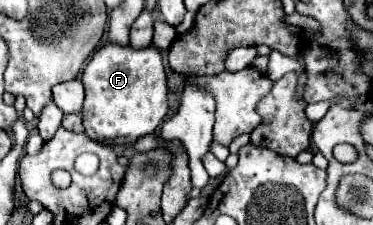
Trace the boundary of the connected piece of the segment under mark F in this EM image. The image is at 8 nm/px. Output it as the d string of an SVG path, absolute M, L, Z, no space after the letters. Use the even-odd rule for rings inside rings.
M106 43L84 67L82 83L86 87L86 101L82 109L84 121L88 121L86 135L92 139L92 129L100 133L94 141L104 143L122 137L124 143L134 143L138 137L154 133L168 113L166 75L162 57L154 45L134 49L130 45Z

